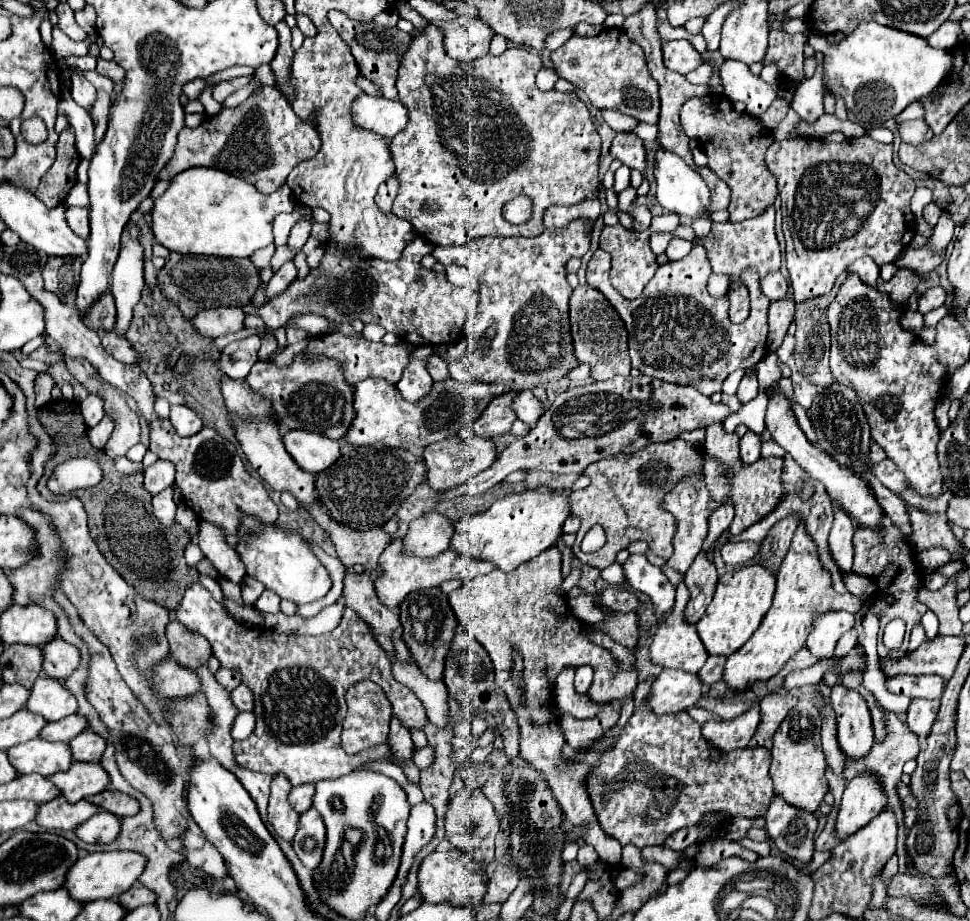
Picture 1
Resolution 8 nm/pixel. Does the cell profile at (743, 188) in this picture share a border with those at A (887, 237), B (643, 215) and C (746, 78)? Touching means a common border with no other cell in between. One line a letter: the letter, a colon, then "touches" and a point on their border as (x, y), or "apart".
A: touches (769, 170)
B: apart
C: touches (725, 95)

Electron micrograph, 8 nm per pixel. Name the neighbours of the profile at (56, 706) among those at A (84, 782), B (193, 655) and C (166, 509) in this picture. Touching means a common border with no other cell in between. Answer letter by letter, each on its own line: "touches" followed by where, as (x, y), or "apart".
A: apart
B: apart
C: apart

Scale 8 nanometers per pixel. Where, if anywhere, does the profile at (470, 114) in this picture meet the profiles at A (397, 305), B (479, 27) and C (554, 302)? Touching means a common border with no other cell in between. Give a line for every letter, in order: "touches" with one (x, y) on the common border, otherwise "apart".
A: touches (426, 240)
B: touches (450, 55)
C: touches (489, 236)

